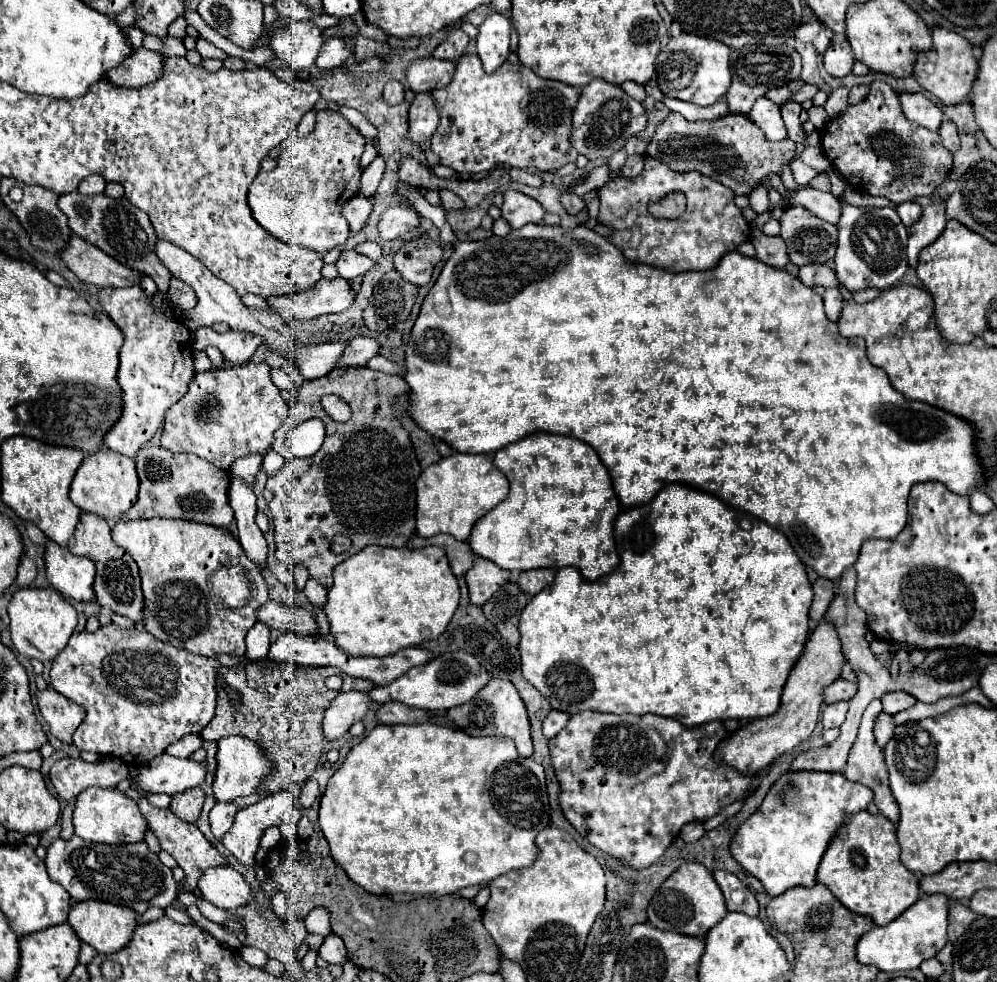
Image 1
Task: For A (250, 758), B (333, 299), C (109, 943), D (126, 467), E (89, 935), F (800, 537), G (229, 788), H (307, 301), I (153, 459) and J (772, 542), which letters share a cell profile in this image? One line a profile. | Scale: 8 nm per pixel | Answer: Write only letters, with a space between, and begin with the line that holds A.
A G
B H
C E
D
F
I
J

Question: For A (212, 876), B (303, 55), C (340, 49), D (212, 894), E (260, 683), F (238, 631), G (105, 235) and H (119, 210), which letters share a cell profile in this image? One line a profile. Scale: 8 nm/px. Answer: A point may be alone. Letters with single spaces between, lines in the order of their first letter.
A D
B
C
E
F
G H

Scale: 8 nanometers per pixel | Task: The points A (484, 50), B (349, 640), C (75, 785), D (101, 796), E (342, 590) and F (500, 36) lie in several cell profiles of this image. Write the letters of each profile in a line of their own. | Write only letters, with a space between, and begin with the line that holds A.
A F
B E
C
D

